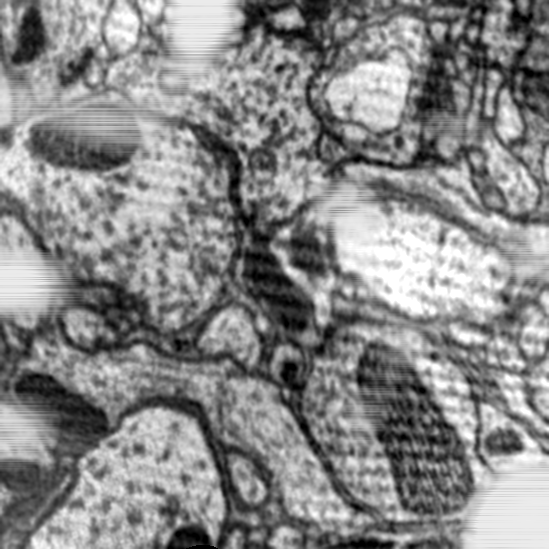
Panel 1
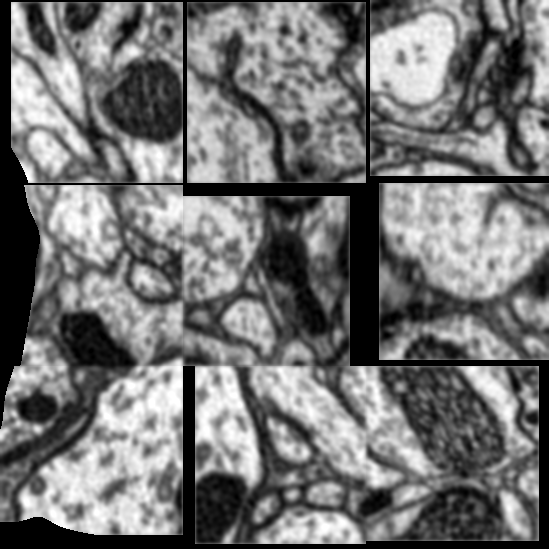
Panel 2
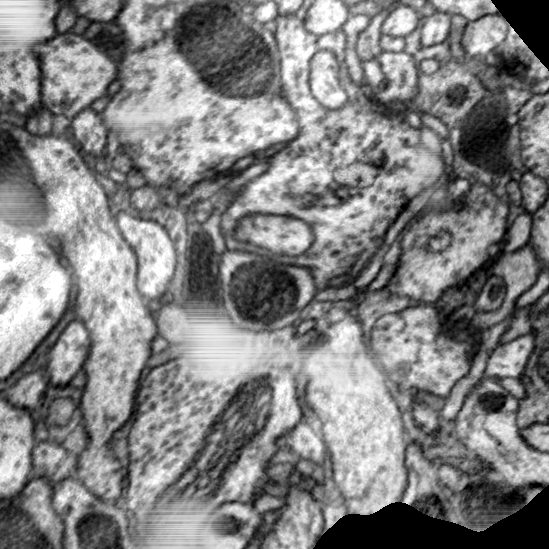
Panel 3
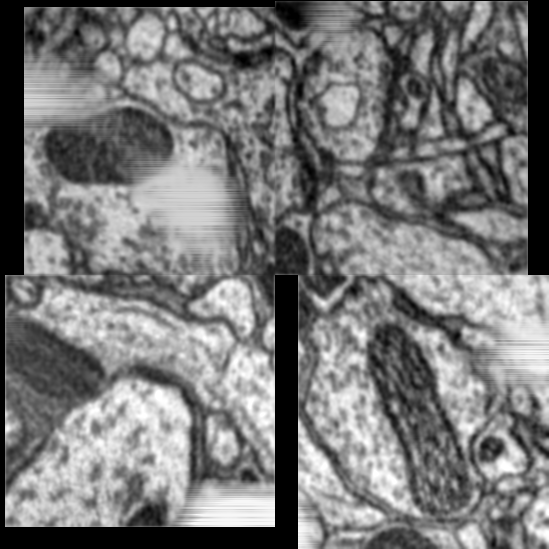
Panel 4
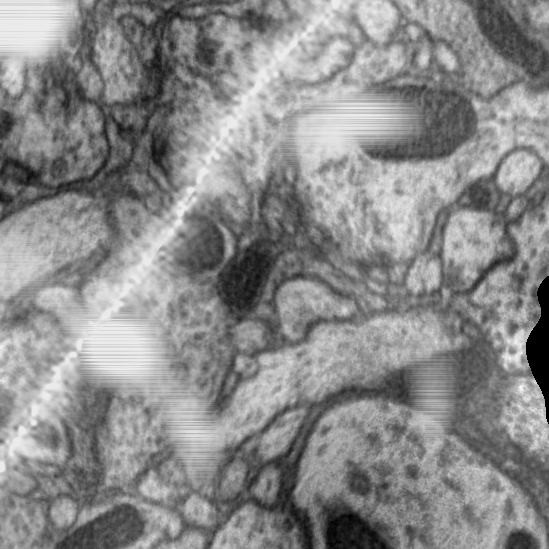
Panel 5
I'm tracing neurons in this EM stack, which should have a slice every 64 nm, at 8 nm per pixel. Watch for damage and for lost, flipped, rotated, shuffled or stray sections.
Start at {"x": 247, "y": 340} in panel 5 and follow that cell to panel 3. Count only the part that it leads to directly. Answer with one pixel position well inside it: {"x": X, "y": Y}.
{"x": 175, "y": 326}

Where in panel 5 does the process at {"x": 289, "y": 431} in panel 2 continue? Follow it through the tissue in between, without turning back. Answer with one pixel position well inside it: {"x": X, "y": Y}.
{"x": 277, "y": 440}

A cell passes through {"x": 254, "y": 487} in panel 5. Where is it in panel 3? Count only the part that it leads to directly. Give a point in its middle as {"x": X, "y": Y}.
{"x": 29, "y": 394}

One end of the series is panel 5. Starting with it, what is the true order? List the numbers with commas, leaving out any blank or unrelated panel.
5, 3, 4, 1, 2

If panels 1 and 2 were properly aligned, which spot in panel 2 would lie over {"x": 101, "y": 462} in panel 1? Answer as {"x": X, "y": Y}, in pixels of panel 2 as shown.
{"x": 119, "y": 396}

